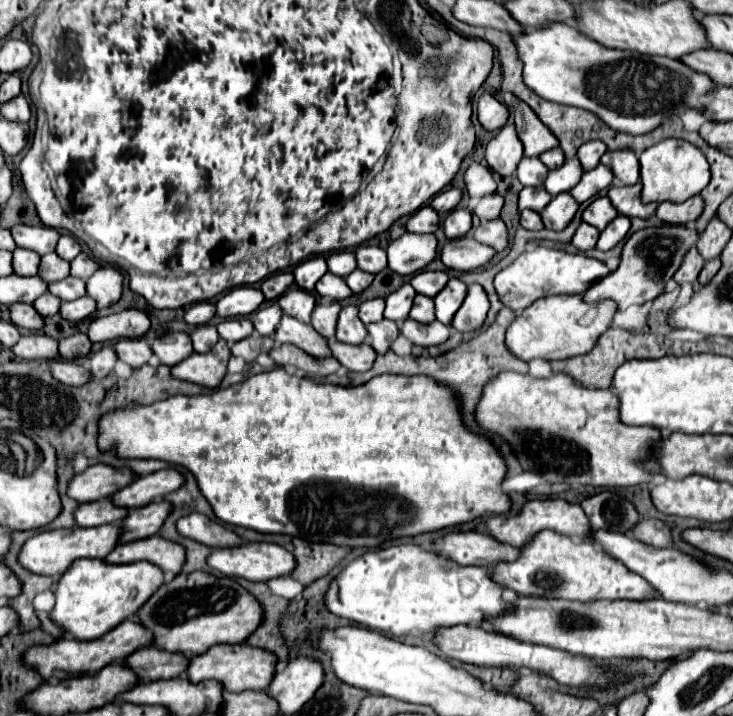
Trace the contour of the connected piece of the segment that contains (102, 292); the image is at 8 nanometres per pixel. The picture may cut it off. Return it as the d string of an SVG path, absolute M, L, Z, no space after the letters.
M102 266L86 280L86 292L98 302L98 308L108 308L122 296L122 274L114 266Z

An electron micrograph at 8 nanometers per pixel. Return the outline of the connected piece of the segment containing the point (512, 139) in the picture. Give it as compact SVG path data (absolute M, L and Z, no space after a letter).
M506 124L486 146L486 162L500 176L514 174L518 162L524 158L522 142L514 130L514 124Z

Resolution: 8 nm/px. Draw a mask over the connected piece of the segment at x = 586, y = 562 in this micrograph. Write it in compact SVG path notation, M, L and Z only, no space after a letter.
M542 530L534 540L522 548L516 562L500 562L492 578L514 590L518 596L540 596L540 598L562 598L562 600L652 600L654 588L638 574L630 572L620 560L606 554L592 542L574 542L570 536L554 530Z

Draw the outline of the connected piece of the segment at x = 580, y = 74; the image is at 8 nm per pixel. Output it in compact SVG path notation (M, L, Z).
M554 22L546 28L526 30L526 34L514 36L514 42L520 52L520 60L524 62L524 82L530 90L534 90L540 98L556 104L576 106L596 114L608 128L624 134L648 134L656 130L664 120L676 114L680 108L692 108L702 112L708 104L708 94L716 88L714 80L702 72L688 68L682 60L648 56L640 52L624 52L612 50L596 40L590 40L586 34L578 32L578 28Z

